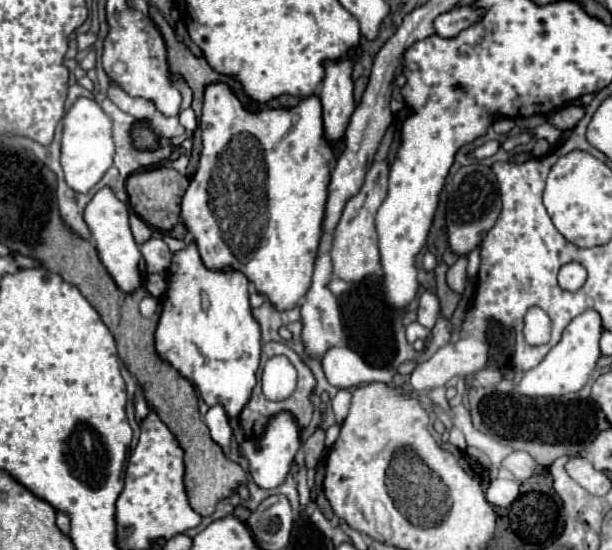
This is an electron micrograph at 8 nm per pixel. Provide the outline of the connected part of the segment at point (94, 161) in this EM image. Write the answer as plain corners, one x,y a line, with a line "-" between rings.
78,98
66,112
62,134
62,170
66,184
76,192
88,192
112,166
114,142
112,142
112,122
100,104
92,98

